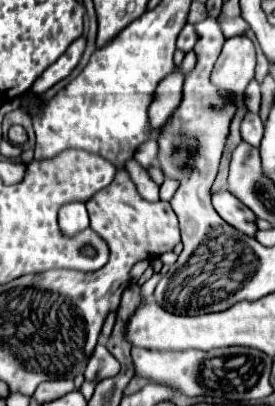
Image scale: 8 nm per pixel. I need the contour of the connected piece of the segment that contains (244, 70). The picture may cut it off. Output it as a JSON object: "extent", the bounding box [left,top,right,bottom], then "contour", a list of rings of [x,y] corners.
{"extent":[212,36,256,100],"contour":[[[246,36],[228,38],[212,70],[212,82],[220,88],[232,88],[236,100],[242,100],[244,88],[254,78],[254,66],[256,52],[252,40]]]}

